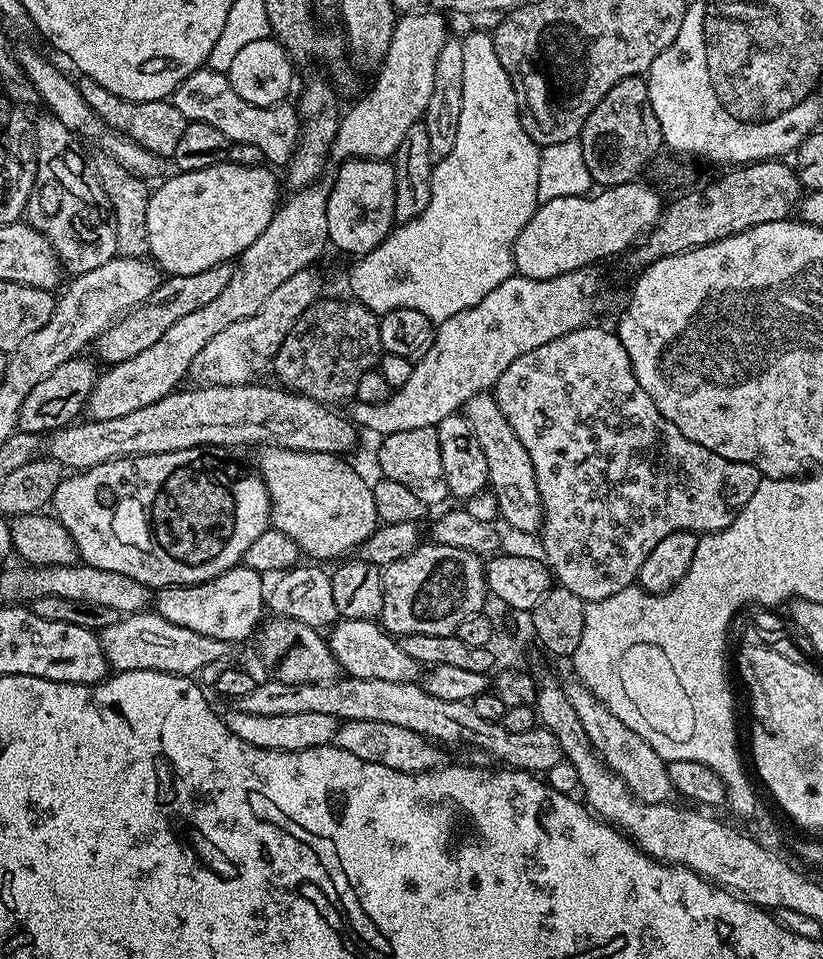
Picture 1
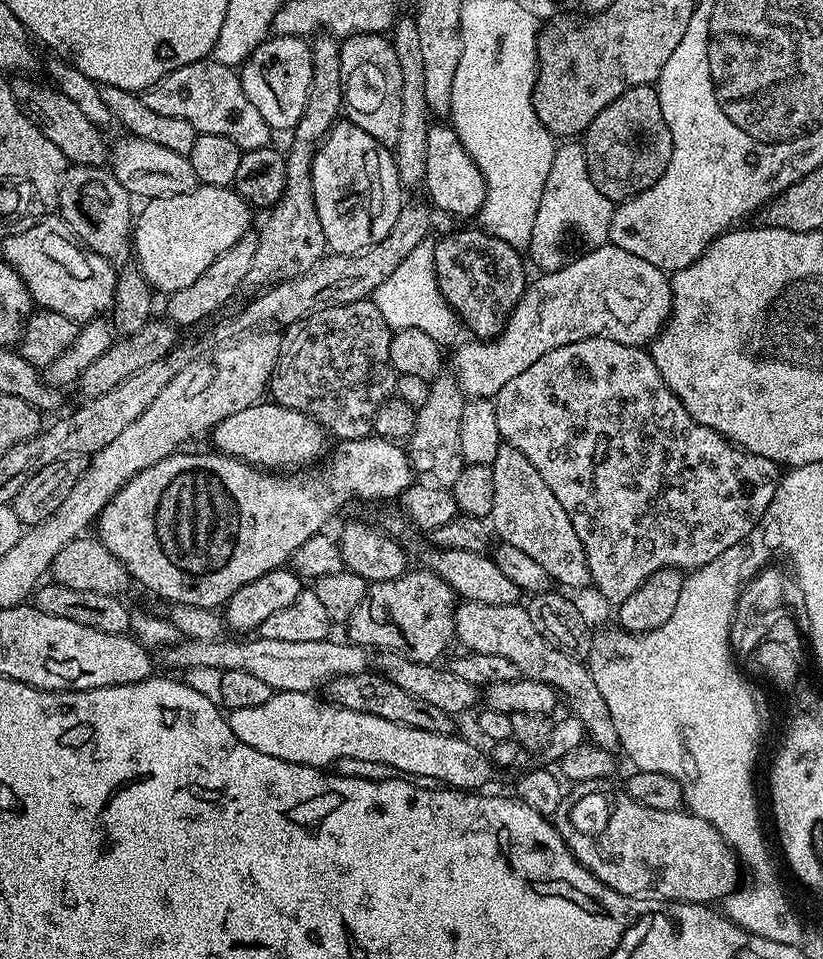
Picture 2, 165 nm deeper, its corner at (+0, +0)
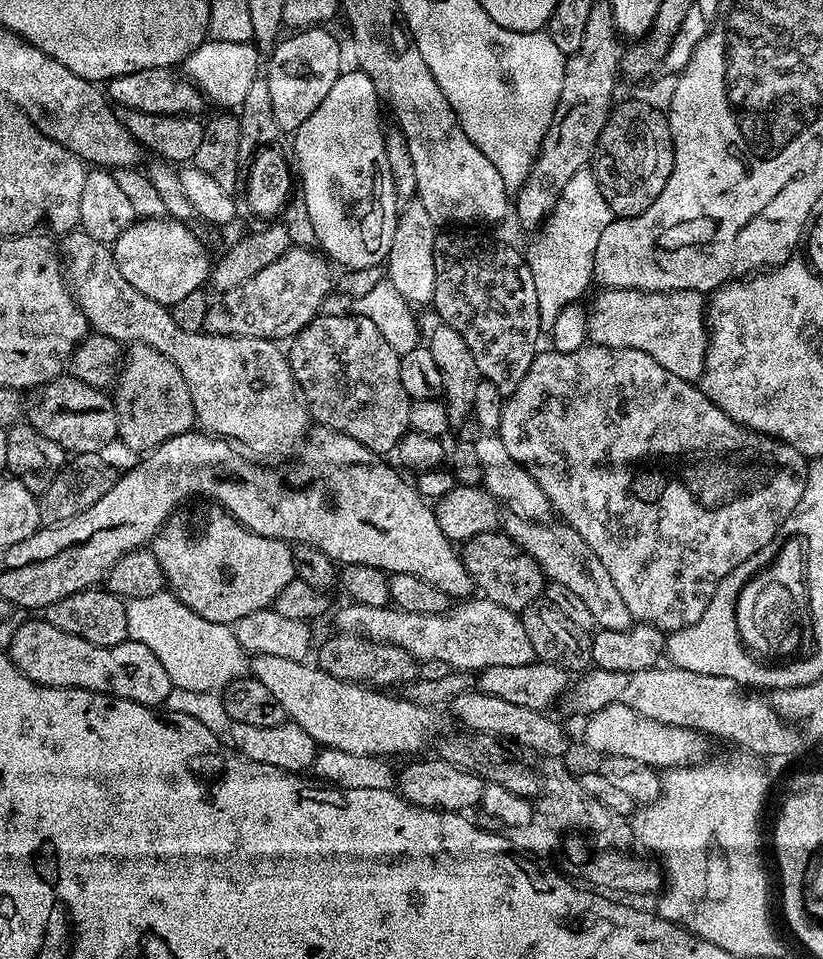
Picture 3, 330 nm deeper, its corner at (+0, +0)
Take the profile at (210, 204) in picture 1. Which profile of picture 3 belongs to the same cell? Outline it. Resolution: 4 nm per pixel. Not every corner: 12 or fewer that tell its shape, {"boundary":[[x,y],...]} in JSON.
{"boundary":[[185,221],[133,222],[111,245],[122,278],[175,306],[213,261]]}

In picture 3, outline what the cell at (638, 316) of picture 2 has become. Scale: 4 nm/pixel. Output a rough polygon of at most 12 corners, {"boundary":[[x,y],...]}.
{"boundary":[[608,288],[586,336],[696,382],[709,342],[694,290]]}

